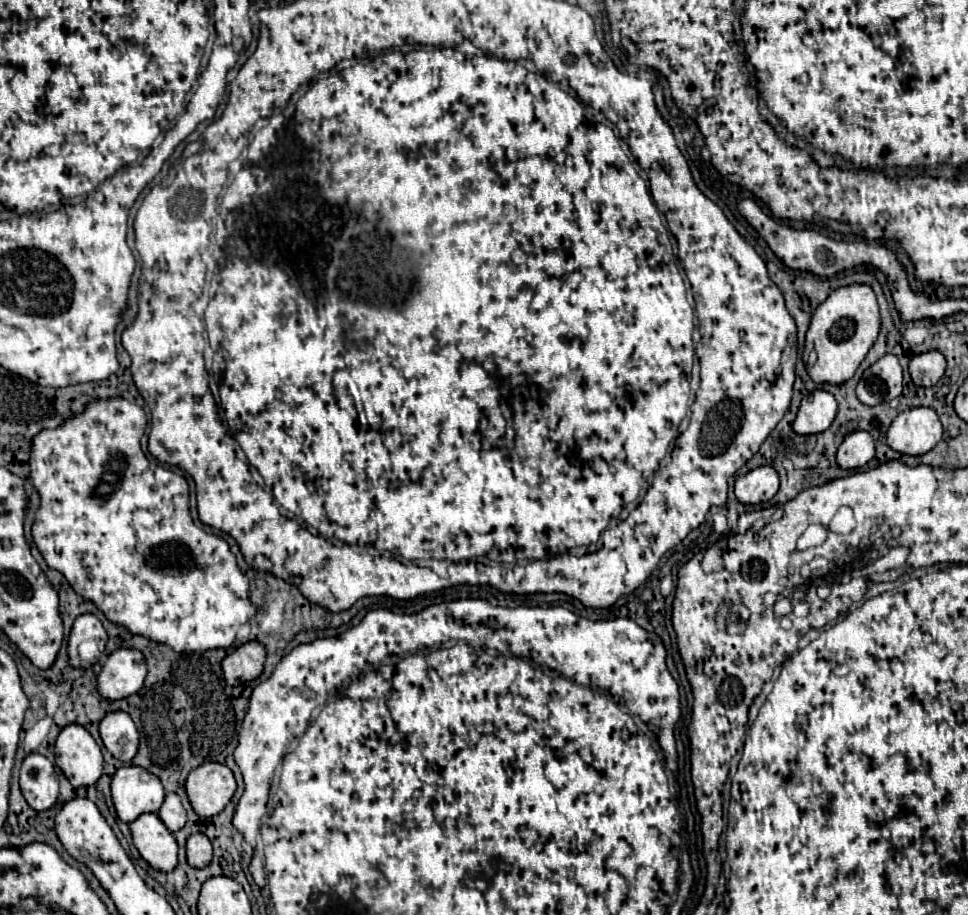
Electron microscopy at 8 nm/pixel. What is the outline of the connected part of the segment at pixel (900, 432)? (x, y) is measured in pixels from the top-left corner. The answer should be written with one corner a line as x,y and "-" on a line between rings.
910,408
900,412
888,428
888,446
910,456
926,454
940,438
942,424
932,408

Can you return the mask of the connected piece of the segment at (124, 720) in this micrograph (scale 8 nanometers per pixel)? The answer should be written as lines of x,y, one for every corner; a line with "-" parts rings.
120,710
106,714
104,720
100,722
100,736
106,750
114,758
122,762
132,762
132,758
138,752
140,734
136,724
130,720
130,714

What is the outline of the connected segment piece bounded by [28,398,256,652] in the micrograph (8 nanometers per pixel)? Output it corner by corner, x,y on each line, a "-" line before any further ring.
110,398
110,400
96,400
88,404
84,414
78,414
70,418
66,424
62,424
56,430
42,430
38,436
34,436
32,452
30,452
30,476
40,492
40,510
36,514
36,522
32,526
32,538
36,548
40,550
46,564
66,576
66,580
72,584
72,588
86,600
92,600
108,620
128,628
132,634
146,636
154,642
162,642
172,646
176,652
196,652
196,650
212,650
212,648
230,648
234,644
236,632
242,624
246,624
254,614
256,608
250,604
248,598
248,578
240,572
234,554
230,552
226,540
214,534
206,534
202,528
198,528
192,522
190,506
188,506
188,482
182,474
176,474
168,468
162,468
160,464
150,462
142,448
140,438
146,430
146,416
144,410
124,398

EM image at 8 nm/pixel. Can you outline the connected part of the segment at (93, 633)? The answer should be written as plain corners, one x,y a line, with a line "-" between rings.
82,614
82,616
78,616
76,622
74,622
74,626
72,626
72,632
70,632
70,638
68,638
68,656
70,656
70,664
72,666
84,666
84,662
78,656
78,646
80,646
80,642
84,642
88,638
98,640
100,652
104,650
108,634
106,634
102,622
94,614

